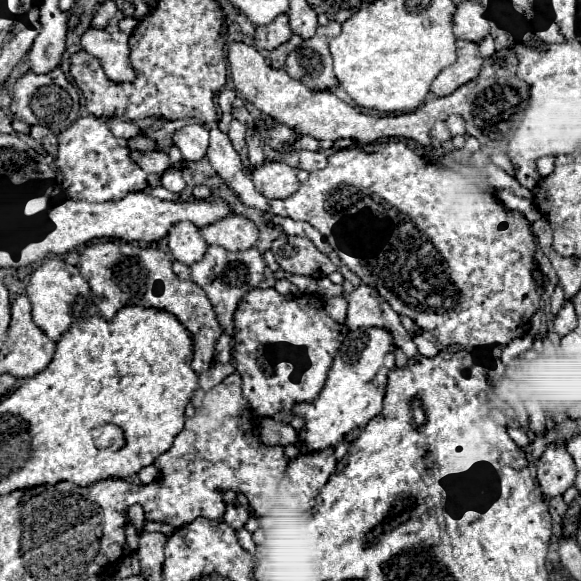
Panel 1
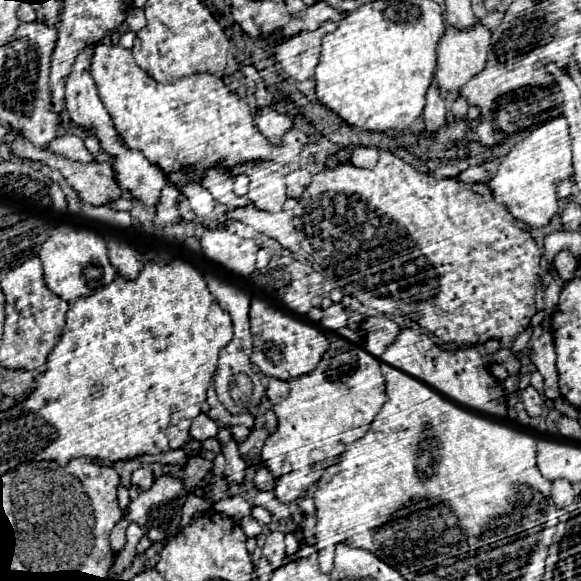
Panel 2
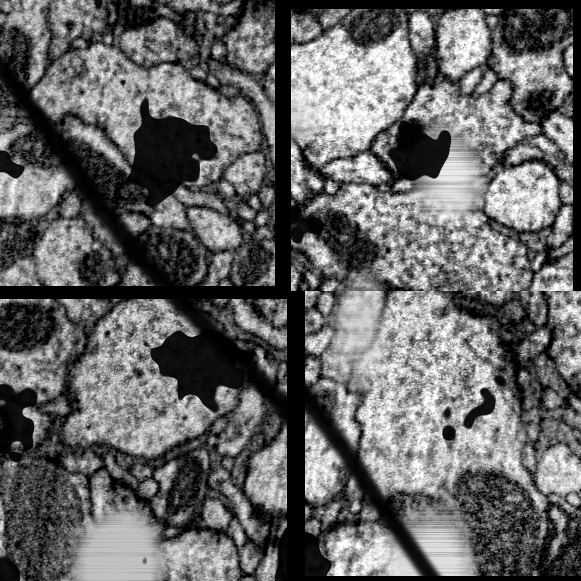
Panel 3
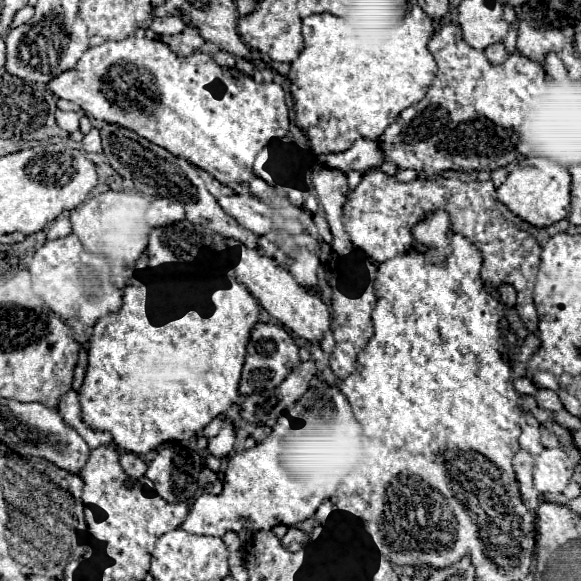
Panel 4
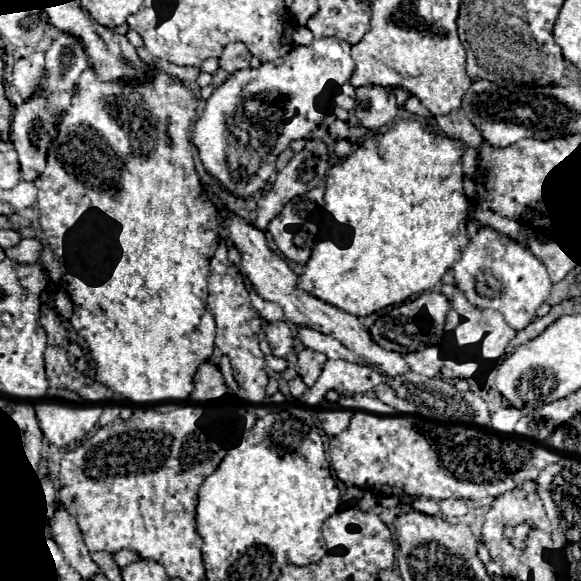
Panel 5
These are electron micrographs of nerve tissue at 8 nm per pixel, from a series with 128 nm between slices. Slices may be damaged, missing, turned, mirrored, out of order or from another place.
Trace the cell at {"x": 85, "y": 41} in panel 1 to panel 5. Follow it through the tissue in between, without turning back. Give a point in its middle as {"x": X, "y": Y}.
{"x": 405, "y": 442}

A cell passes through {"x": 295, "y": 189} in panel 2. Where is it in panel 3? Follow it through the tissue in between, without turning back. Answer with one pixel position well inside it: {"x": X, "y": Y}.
{"x": 268, "y": 195}

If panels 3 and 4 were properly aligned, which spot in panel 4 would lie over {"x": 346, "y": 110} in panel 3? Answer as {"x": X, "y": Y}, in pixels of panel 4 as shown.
{"x": 368, "y": 91}

